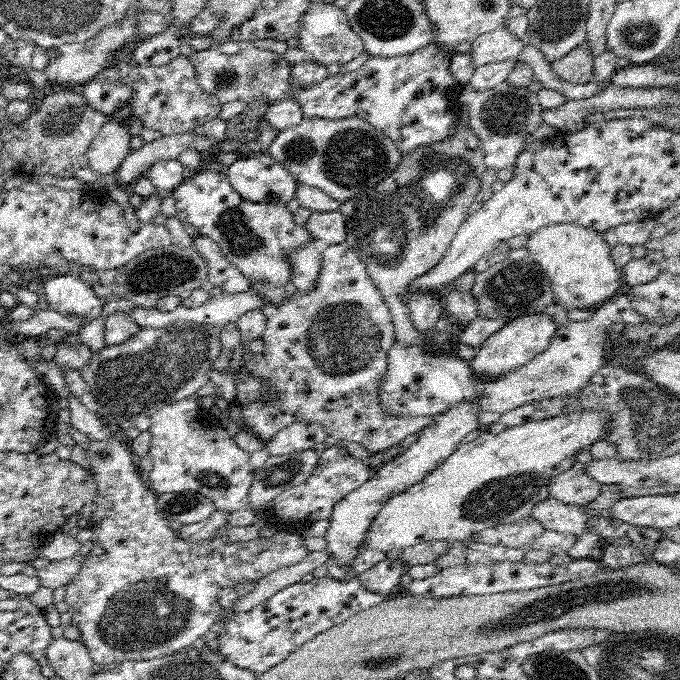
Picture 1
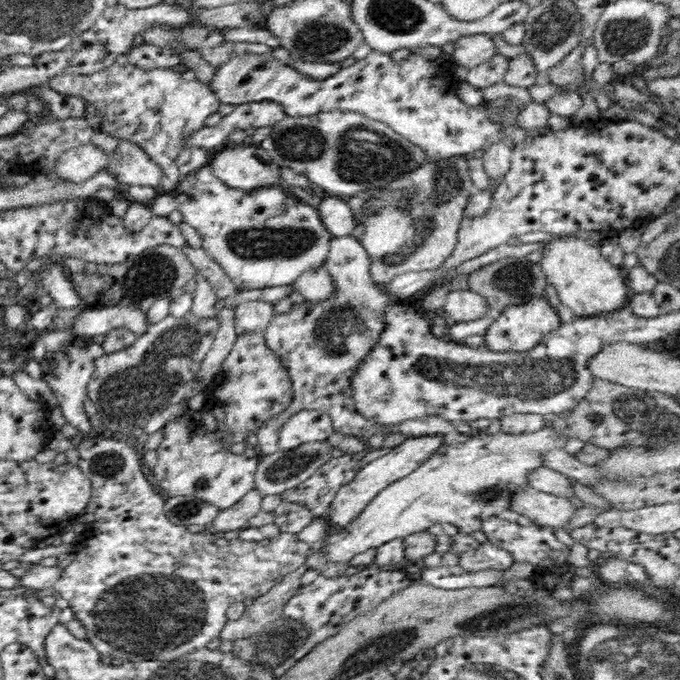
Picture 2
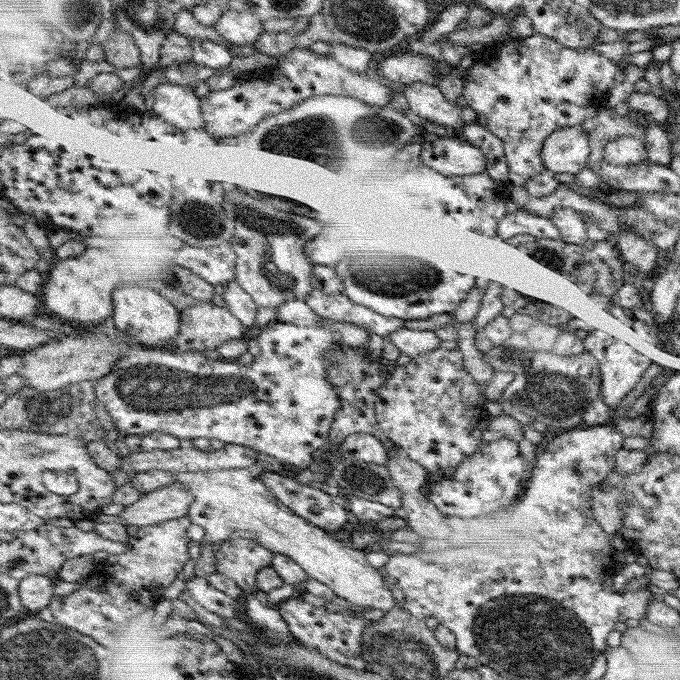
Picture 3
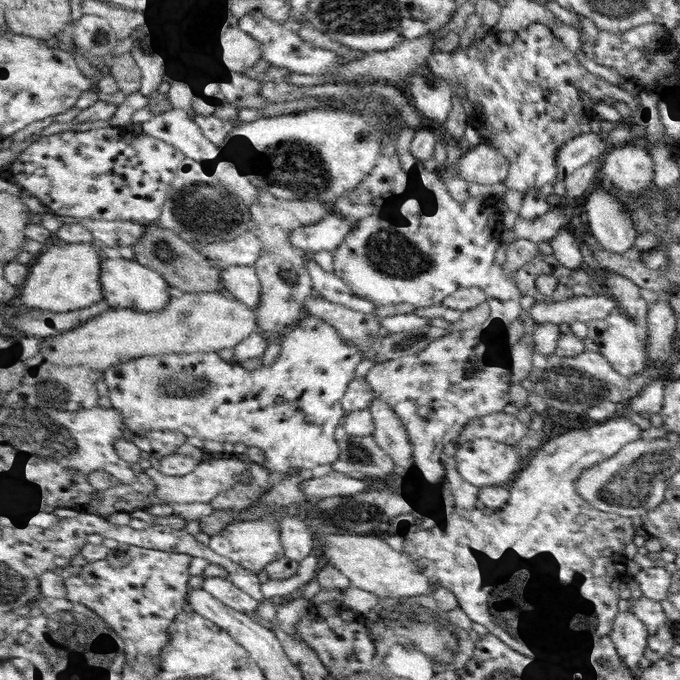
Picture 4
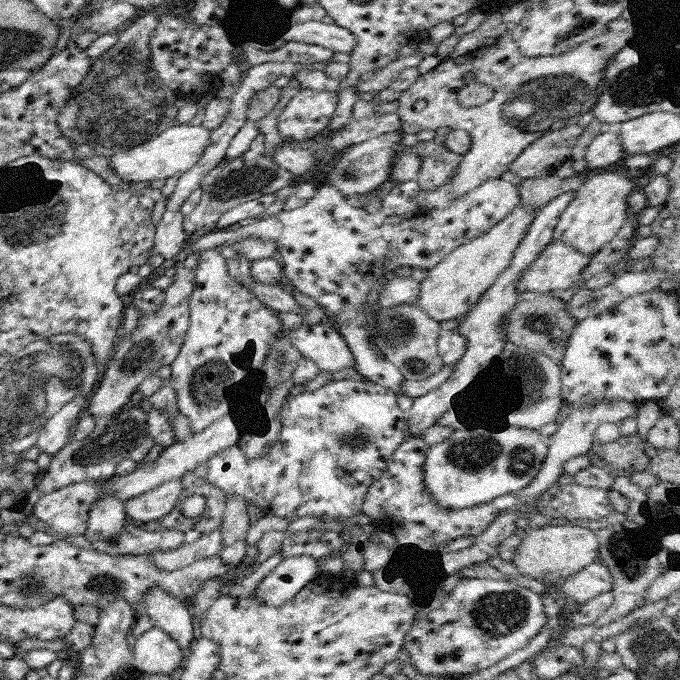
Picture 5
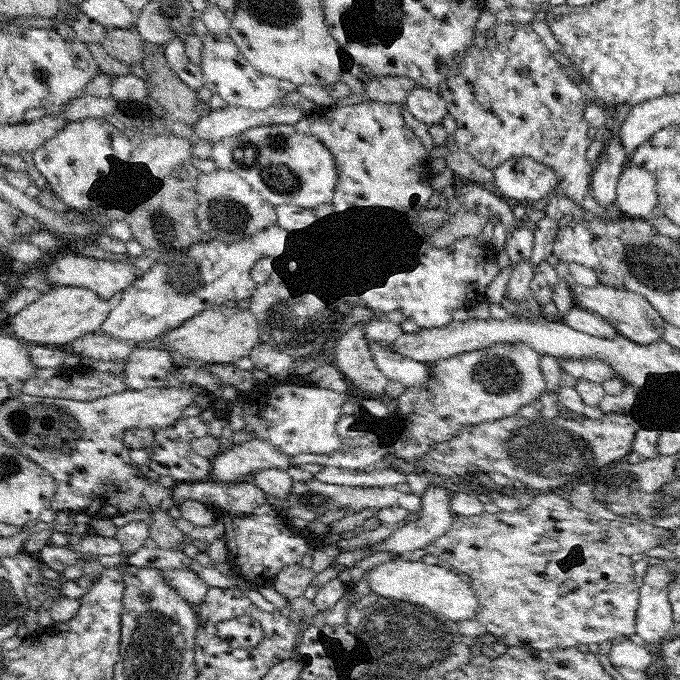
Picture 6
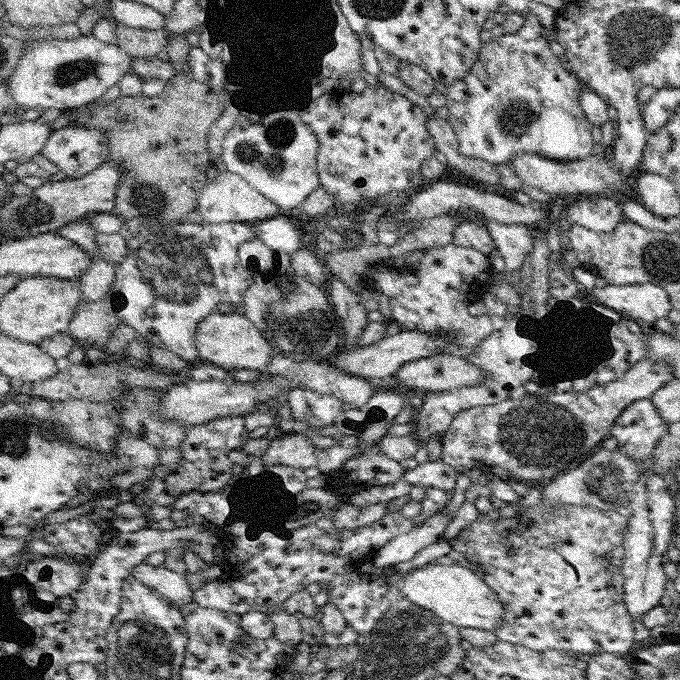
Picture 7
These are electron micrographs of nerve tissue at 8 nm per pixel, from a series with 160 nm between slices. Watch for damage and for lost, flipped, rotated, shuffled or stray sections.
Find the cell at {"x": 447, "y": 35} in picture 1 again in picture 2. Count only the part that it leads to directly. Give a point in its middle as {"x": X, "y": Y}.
{"x": 467, "y": 5}

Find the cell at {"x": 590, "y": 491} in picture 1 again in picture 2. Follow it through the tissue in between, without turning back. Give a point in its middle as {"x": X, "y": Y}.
{"x": 544, "y": 480}

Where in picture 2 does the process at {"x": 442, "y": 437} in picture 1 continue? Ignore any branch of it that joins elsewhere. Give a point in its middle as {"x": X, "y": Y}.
{"x": 369, "y": 478}

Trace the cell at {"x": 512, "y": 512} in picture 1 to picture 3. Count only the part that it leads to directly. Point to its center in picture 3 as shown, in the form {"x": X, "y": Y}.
{"x": 233, "y": 503}

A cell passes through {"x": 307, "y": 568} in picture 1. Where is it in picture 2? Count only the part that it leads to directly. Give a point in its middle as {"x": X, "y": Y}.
{"x": 264, "y": 616}

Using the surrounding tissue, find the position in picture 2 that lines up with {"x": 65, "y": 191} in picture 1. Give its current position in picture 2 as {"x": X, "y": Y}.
{"x": 63, "y": 195}

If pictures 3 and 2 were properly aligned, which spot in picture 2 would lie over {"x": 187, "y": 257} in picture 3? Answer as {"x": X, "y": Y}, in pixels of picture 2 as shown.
{"x": 491, "y": 246}

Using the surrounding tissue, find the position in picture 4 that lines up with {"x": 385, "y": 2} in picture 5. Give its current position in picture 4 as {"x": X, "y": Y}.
{"x": 137, "y": 597}

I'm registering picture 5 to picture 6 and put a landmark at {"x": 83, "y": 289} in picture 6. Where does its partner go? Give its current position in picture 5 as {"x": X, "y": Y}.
{"x": 594, "y": 235}

